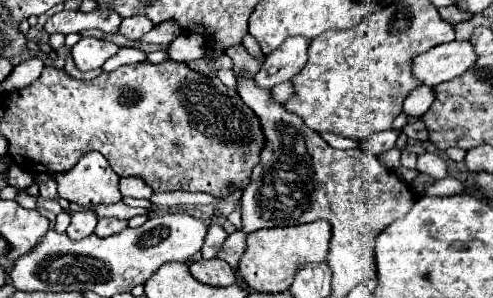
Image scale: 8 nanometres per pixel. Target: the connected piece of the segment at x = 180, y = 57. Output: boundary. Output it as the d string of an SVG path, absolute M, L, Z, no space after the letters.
M179 35L167 47L167 55L169 55L169 59L179 61L179 63L189 63L189 61L205 57L203 37L199 37L199 35Z

